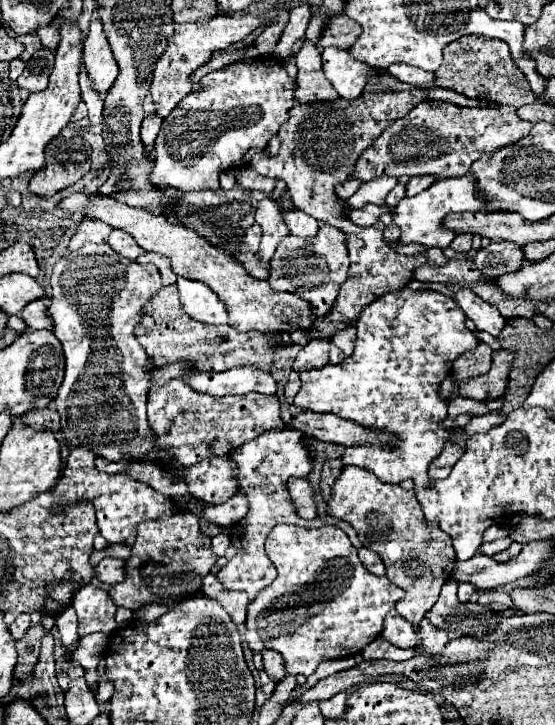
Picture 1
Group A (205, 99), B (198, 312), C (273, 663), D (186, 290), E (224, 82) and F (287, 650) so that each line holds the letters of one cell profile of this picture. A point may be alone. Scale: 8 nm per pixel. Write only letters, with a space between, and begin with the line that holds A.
A E
B D
C
F

